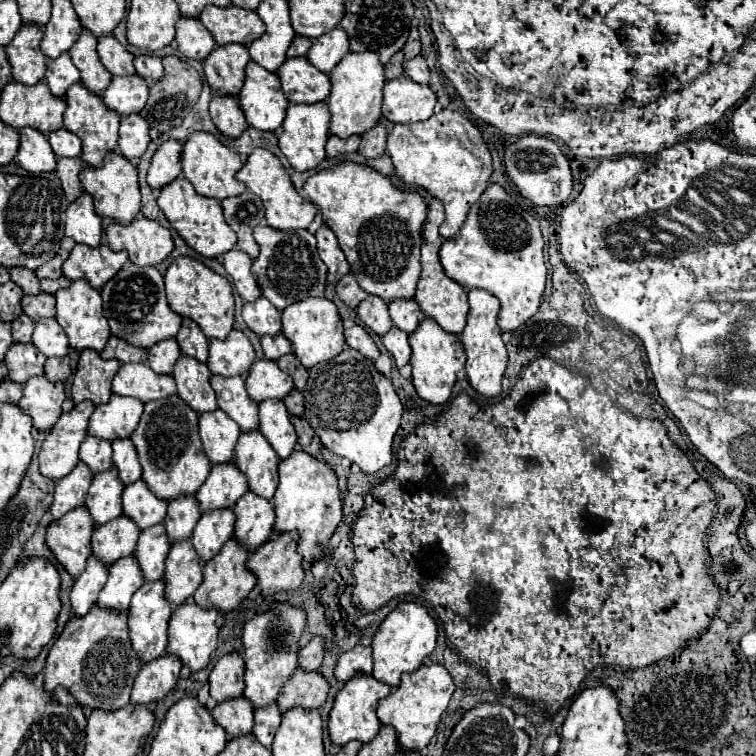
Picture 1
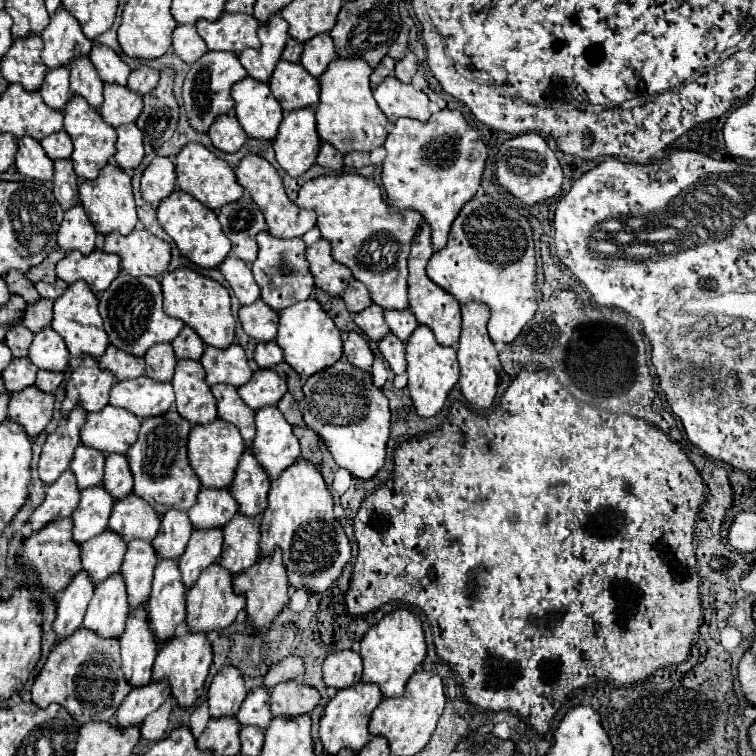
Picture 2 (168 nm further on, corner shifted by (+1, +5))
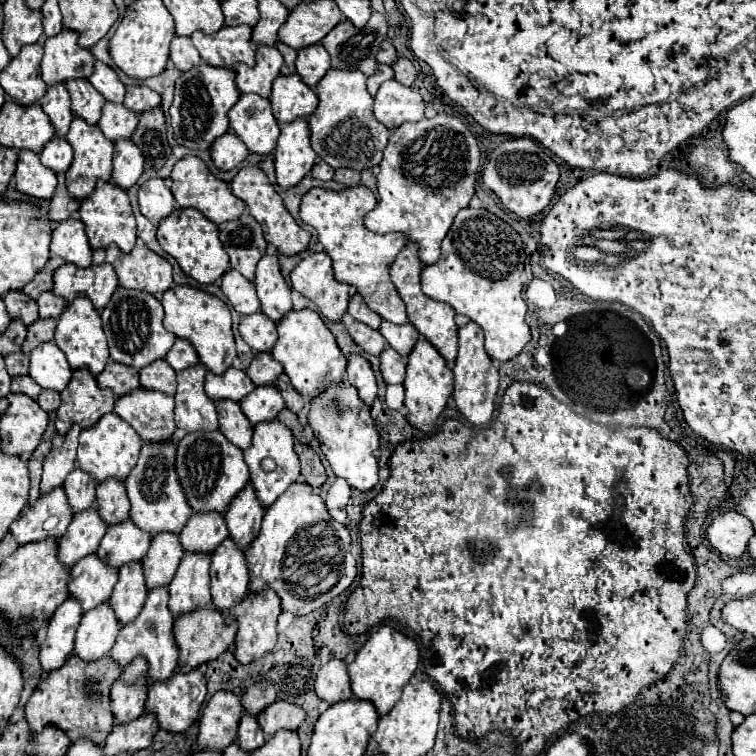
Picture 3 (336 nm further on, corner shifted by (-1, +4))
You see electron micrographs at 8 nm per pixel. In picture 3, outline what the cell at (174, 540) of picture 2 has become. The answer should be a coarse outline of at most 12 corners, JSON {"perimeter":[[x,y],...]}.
{"perimeter":[[159,533],[141,561],[147,591],[169,585],[183,549]]}

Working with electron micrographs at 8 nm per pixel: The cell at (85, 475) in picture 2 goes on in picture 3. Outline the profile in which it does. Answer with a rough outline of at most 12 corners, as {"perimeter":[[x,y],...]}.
{"perimeter":[[81,469],[63,483],[73,515],[93,507],[93,479]]}

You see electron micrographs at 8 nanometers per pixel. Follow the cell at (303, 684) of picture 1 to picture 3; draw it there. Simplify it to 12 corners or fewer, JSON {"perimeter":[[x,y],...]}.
{"perimeter":[[277,701],[259,717],[265,737],[295,731],[305,719],[297,705]]}

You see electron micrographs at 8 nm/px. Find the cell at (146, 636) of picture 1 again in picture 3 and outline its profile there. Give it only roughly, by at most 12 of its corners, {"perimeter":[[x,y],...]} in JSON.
{"perimeter":[[137,657],[111,685],[117,723],[145,713],[147,663]]}

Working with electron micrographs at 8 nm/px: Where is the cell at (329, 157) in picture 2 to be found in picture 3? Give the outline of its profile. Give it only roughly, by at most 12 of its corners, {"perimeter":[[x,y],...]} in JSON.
{"perimeter":[[325,161],[313,167],[311,175],[321,181],[331,181],[335,169]]}

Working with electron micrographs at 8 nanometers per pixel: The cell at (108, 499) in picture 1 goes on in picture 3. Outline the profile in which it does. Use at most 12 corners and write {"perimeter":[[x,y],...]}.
{"perimeter":[[81,511],[59,539],[57,557],[71,569],[97,551],[105,525]]}

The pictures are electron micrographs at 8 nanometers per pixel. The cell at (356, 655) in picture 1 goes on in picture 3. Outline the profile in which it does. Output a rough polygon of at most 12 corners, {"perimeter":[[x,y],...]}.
{"perimeter":[[331,659],[315,679],[329,705],[351,699],[347,665]]}

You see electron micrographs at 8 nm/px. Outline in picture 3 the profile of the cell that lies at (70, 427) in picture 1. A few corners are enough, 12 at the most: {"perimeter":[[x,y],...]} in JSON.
{"perimeter":[[79,425],[43,463],[41,495],[61,487],[75,469]]}

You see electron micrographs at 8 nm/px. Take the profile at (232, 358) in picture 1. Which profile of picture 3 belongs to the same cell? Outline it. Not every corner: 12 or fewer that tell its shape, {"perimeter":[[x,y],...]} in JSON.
{"perimeter":[[241,369],[207,373],[205,393],[213,401],[241,401],[255,389]]}

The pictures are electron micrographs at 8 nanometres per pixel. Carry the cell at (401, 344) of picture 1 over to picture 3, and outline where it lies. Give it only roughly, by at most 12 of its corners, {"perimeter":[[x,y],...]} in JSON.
{"perimeter":[[391,347],[379,355],[387,385],[403,383],[407,361]]}

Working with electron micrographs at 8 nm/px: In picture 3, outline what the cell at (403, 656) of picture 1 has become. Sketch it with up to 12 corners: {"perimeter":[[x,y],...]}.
{"perimeter":[[383,625],[347,665],[351,691],[389,713],[419,665],[411,637]]}

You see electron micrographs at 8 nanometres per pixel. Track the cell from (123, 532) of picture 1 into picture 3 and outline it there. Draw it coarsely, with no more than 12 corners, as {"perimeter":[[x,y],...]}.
{"perimeter":[[83,557],[71,569],[69,597],[83,613],[107,603],[117,569]]}

